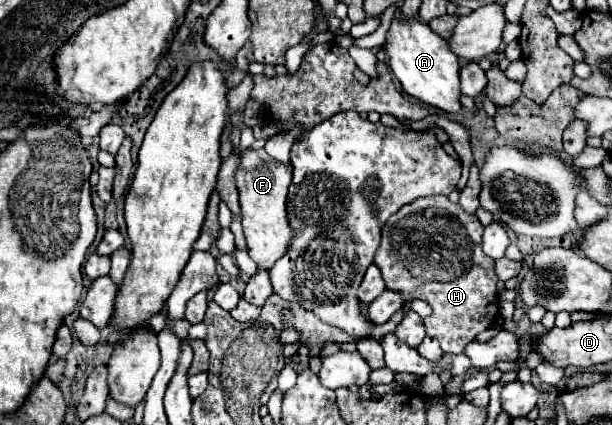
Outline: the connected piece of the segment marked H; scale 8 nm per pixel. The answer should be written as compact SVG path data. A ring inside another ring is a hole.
M447 196L419 198L403 208L399 208L383 226L381 246L375 252L373 264L381 270L383 280L389 290L401 294L403 302L411 298L423 300L431 306L431 316L425 318L427 336L439 340L441 348L451 354L459 354L467 342L473 342L475 336L495 324L499 316L499 298L497 298L497 274L495 262L487 258L481 250L483 226L477 216L471 216L461 210L459 204L451 204Z

